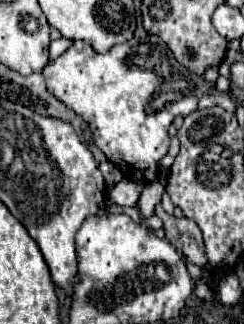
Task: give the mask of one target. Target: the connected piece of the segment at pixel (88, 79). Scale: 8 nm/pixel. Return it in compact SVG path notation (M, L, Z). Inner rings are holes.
M133 36L131 40L113 46L105 54L99 54L81 40L75 40L57 60L49 62L49 66L43 68L43 76L47 90L67 108L75 110L87 120L95 136L95 144L107 156L107 160L113 162L125 178L137 180L141 184L151 184L153 180L157 180L159 160L169 150L171 138L167 134L167 128L171 126L173 118L189 116L191 112L195 112L199 98L207 94L209 88L213 88L213 84L207 84L203 76L191 74L187 68L179 66L171 50L159 36Z

